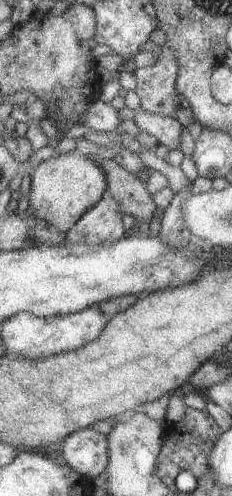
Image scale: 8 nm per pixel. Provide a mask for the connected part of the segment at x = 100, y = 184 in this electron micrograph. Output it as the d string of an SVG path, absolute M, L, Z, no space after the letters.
M77 150L42 161L31 175L30 214L62 233L66 233L89 208L93 208L107 191L107 176L103 168Z

